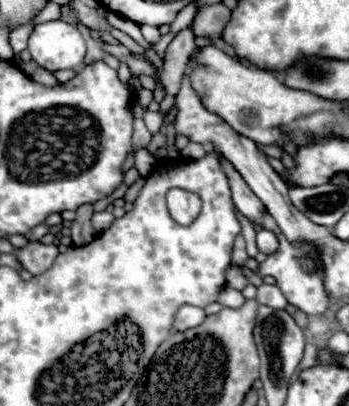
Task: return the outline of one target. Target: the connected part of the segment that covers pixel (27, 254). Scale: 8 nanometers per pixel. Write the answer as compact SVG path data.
M29 242L25 248L17 250L17 258L21 266L29 270L33 276L45 272L53 264L57 254L59 254L59 248L55 244L45 246L41 242Z

